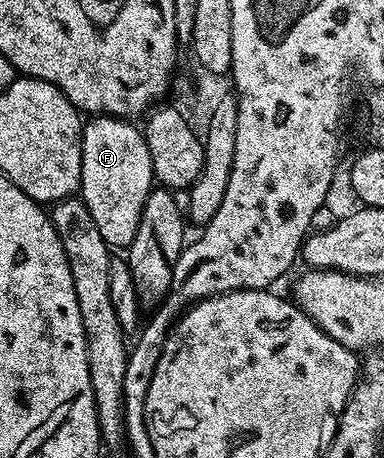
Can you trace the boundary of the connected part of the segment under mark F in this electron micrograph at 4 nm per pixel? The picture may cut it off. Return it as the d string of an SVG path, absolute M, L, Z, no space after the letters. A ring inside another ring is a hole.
M94 115L82 127L82 202L92 211L96 228L111 250L125 250L136 239L144 199L155 188L152 155L148 155L145 132L133 120Z

